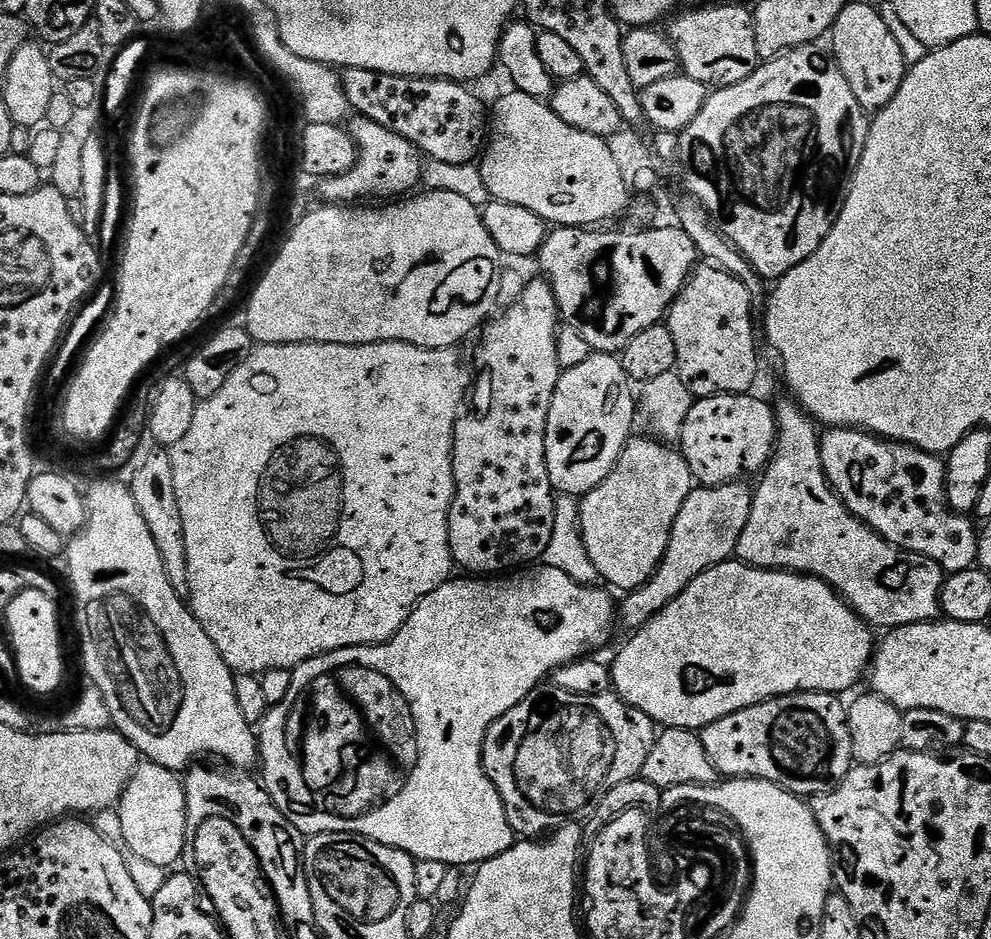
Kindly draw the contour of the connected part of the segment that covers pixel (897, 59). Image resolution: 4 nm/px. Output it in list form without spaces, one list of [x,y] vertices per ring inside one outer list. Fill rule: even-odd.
[[[849,2],[834,22],[831,40],[831,55],[842,70],[846,82],[850,82],[854,98],[858,98],[866,110],[885,108],[902,86],[906,65],[902,58],[902,46],[898,46],[894,34],[890,34],[890,26],[886,26],[883,15],[868,4]]]

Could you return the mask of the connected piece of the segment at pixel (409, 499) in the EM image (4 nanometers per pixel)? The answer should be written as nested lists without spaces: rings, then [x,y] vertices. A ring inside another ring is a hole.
[[[378,342],[377,344],[261,344],[253,347],[252,352],[237,368],[230,378],[214,394],[214,398],[197,403],[194,414],[194,426],[170,450],[172,469],[174,470],[174,494],[178,498],[178,510],[182,518],[182,530],[186,538],[186,574],[188,575],[188,595],[186,603],[191,608],[194,618],[206,630],[210,642],[218,646],[218,654],[236,674],[276,674],[279,668],[291,670],[302,662],[315,656],[321,656],[343,648],[359,648],[361,644],[385,644],[410,618],[413,608],[426,598],[438,586],[453,579],[454,561],[450,550],[450,534],[448,519],[450,506],[454,502],[454,462],[452,447],[454,446],[454,430],[456,417],[460,415],[470,392],[470,384],[464,381],[464,368],[460,365],[459,351],[456,348],[419,348],[406,342]]]

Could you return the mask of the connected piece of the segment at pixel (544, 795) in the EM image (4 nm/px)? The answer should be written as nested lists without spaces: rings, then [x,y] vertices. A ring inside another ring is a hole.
[[[538,686],[526,699],[518,702],[518,706],[514,706],[506,714],[502,714],[502,718],[498,718],[498,722],[494,722],[490,726],[484,739],[484,772],[490,778],[490,782],[494,782],[498,794],[502,798],[506,818],[510,822],[513,833],[520,838],[540,838],[545,835],[544,828],[555,830],[562,824],[587,821],[592,811],[599,806],[600,799],[610,790],[614,790],[614,786],[627,780],[637,779],[646,758],[650,755],[650,750],[654,750],[657,735],[658,726],[649,716],[642,714],[642,710],[634,710],[634,706],[630,706],[612,692],[597,696],[583,696],[582,694],[566,694],[566,690],[558,690],[551,686]]]

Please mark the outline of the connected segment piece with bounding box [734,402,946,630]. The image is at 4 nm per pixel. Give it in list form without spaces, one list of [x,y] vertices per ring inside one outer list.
[[[787,403],[775,405],[776,451],[759,477],[760,485],[755,485],[750,518],[746,518],[746,530],[742,530],[742,538],[738,538],[735,559],[752,568],[779,568],[782,572],[816,576],[829,584],[865,624],[876,630],[935,621],[941,615],[940,591],[946,579],[944,569],[930,558],[895,548],[845,506],[824,473],[817,425],[799,404]]]

